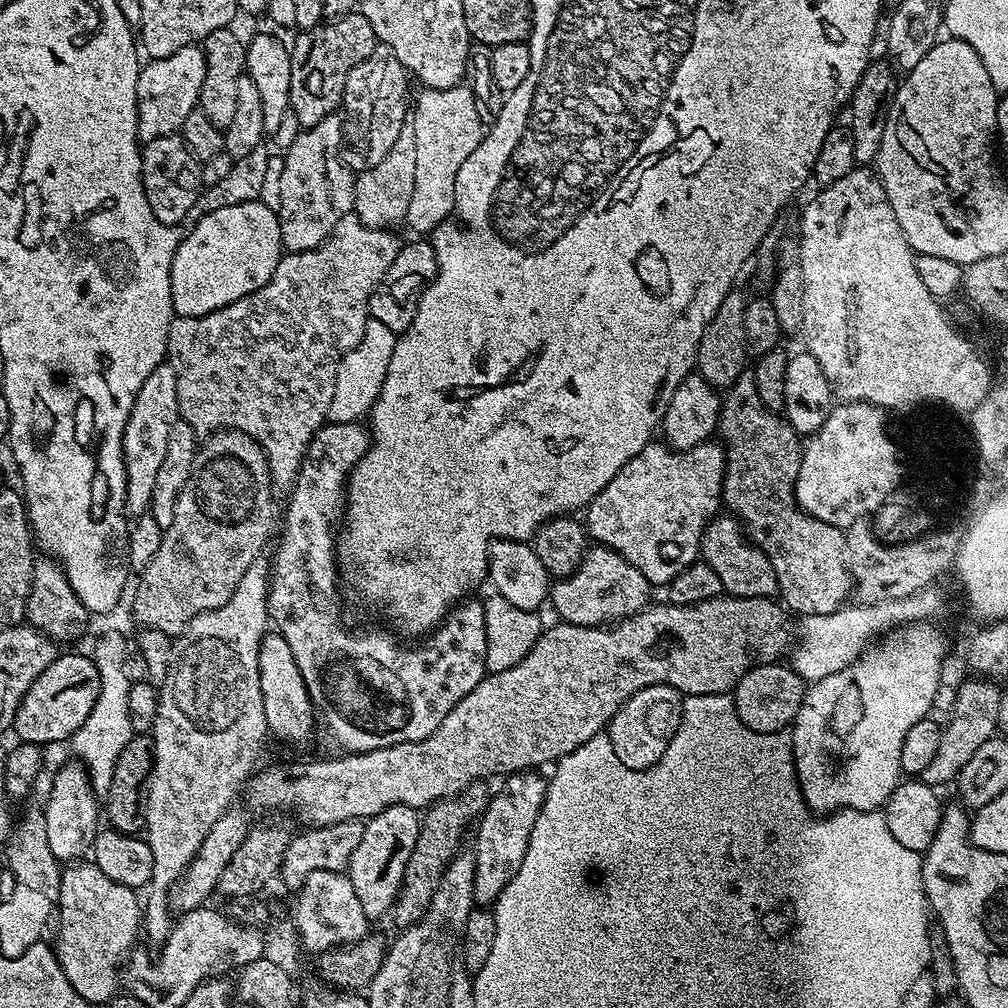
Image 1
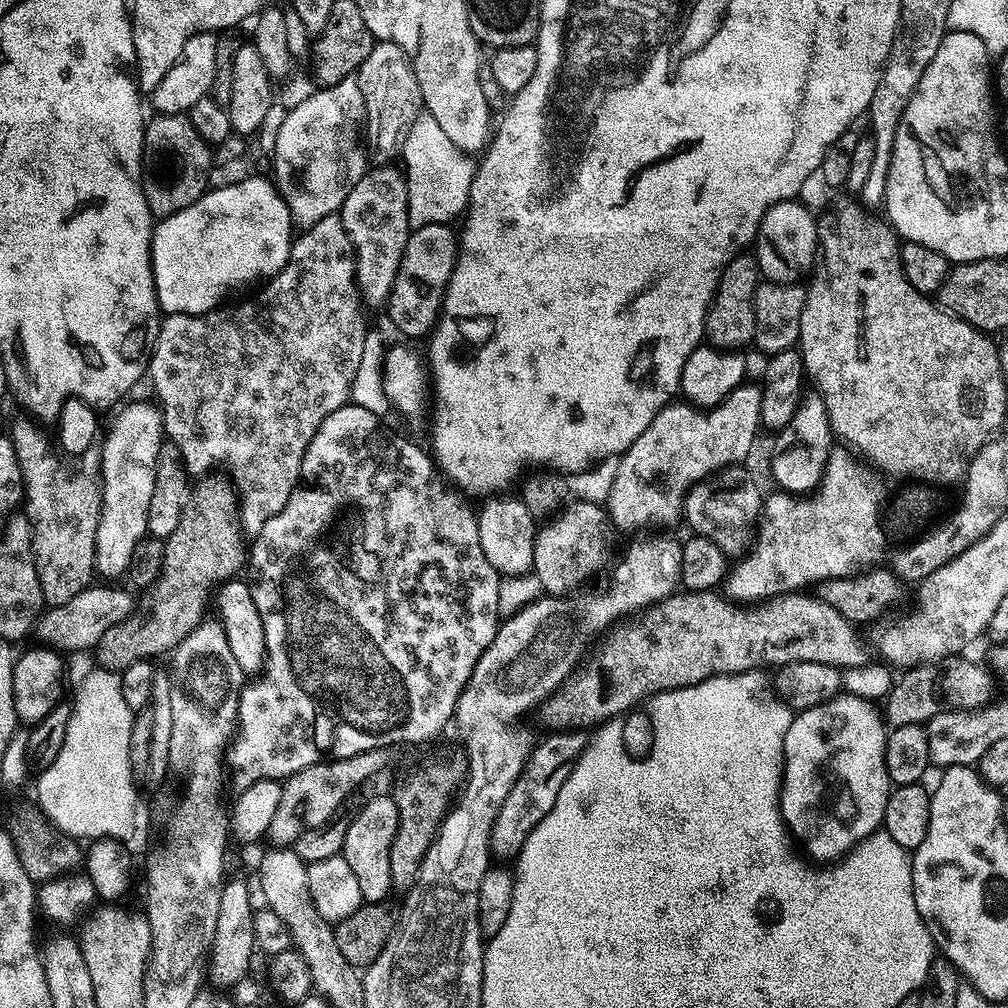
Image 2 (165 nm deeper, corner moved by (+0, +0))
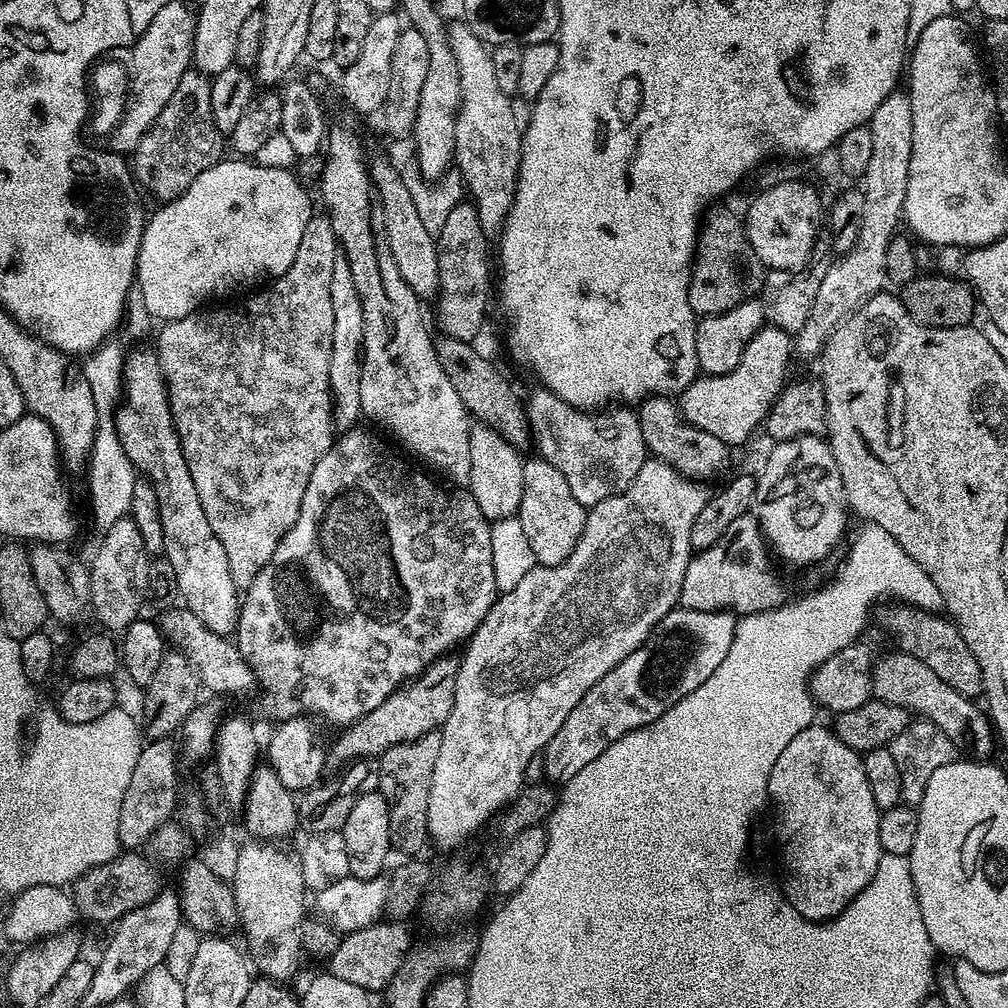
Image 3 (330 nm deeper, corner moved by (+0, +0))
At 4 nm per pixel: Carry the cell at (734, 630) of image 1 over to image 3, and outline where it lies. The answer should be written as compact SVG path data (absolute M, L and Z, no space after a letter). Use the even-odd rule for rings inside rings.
M892 650L889 656L884 656L875 661L872 666L872 696L882 702L890 702L899 708L905 708L909 714L915 714L928 723L933 724L950 738L950 742L957 746L968 744L975 734L982 743L993 743L994 729L989 717L983 711L975 708L969 697L958 694L926 662L914 658L909 652Z

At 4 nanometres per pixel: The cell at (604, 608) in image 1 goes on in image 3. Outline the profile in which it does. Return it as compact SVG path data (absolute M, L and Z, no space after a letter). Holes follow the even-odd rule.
M530 458L524 460L522 470L522 502L518 518L522 522L522 530L526 530L526 539L530 541L530 550L534 550L534 558L537 565L545 568L553 568L566 558L578 546L578 538L584 533L584 527L588 521L588 513L585 505L570 494L570 486L566 486L566 478L558 474L550 462L543 458Z

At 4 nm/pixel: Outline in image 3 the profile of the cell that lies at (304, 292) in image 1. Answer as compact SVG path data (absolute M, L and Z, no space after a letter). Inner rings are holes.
M314 214L306 222L306 230L302 233L302 242L298 242L298 254L294 254L294 262L269 283L272 285L261 294L260 300L250 301L241 312L232 308L225 316L222 309L208 306L186 314L186 318L165 320L159 325L154 336L154 351L164 375L164 382L168 386L168 405L172 411L172 421L180 439L182 454L186 458L186 466L190 470L190 478L194 478L194 490L198 490L198 502L202 502L202 510L206 510L206 522L210 522L214 538L218 538L218 542L222 542L222 550L226 550L230 574L234 574L234 582L240 590L246 590L252 585L257 574L270 562L274 550L278 550L278 542L286 534L286 530L294 526L302 506L302 494L306 494L306 482L310 482L310 474L318 458L322 458L322 454L326 454L334 443L332 391L328 379L334 334L334 304L330 302L330 282L334 278L337 263L338 241L332 223L327 215Z

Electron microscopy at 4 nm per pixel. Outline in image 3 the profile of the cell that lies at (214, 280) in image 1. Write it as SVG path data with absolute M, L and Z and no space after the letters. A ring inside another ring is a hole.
M248 158L221 159L220 163L202 170L194 182L174 200L167 201L156 213L151 213L150 219L144 225L144 237L140 243L140 256L136 259L135 283L140 284L143 297L146 300L146 308L157 321L177 320L186 318L186 314L197 311L201 306L207 305L211 296L224 296L259 276L275 278L280 276L294 262L294 254L298 254L298 242L302 242L302 233L306 230L306 222L314 215L314 208L308 201L308 192L291 176L292 172L287 168L267 168L253 162Z

